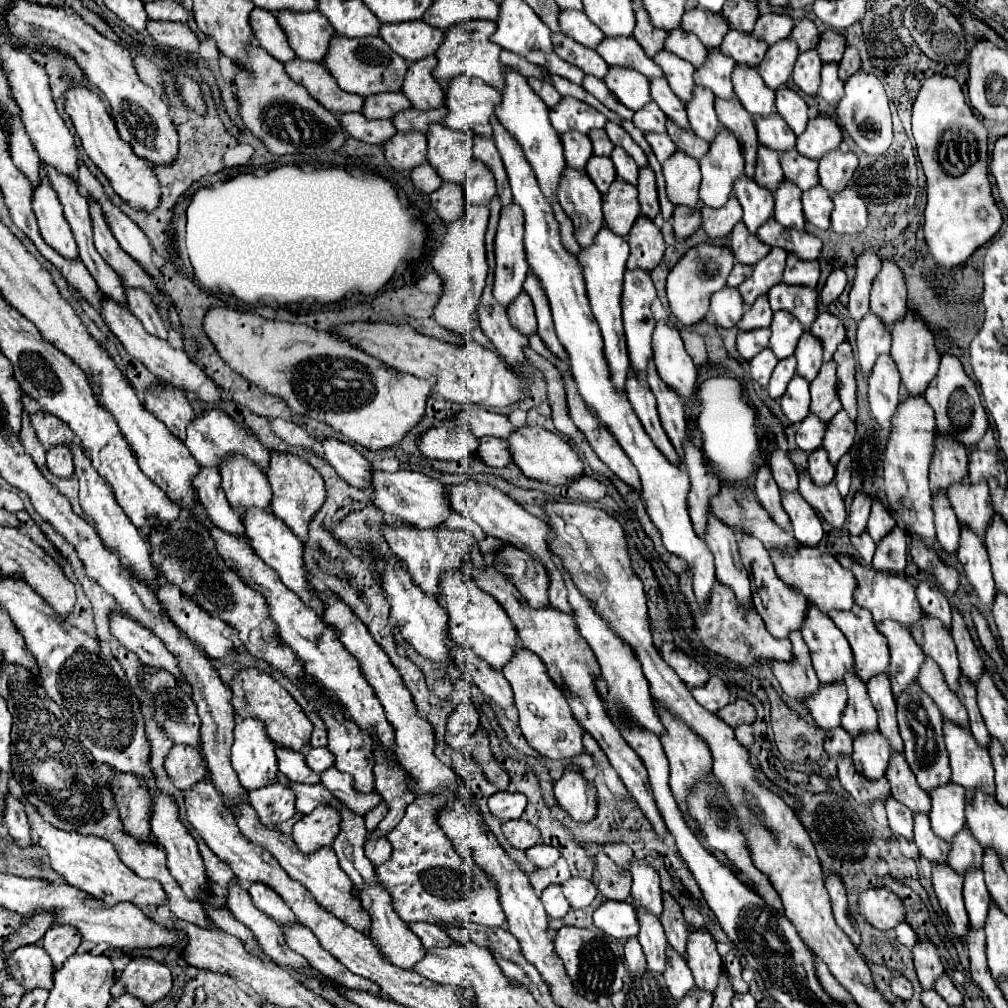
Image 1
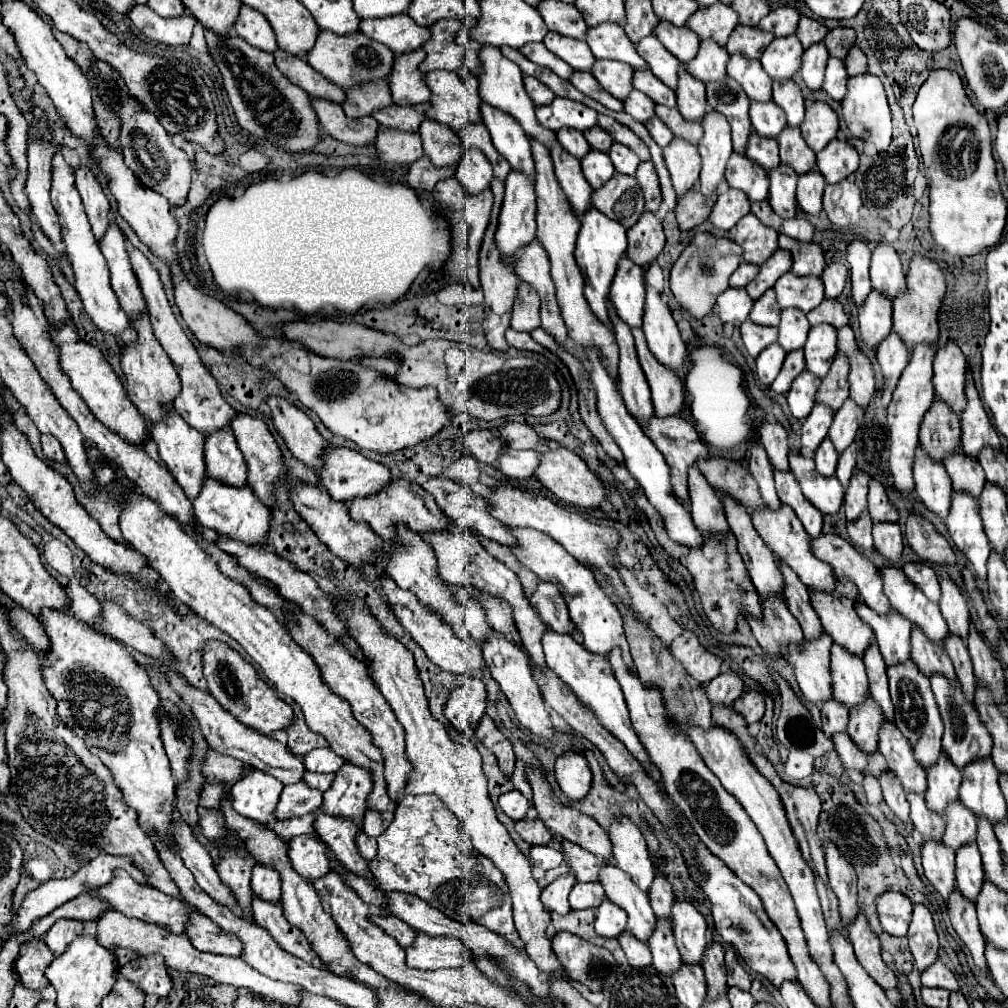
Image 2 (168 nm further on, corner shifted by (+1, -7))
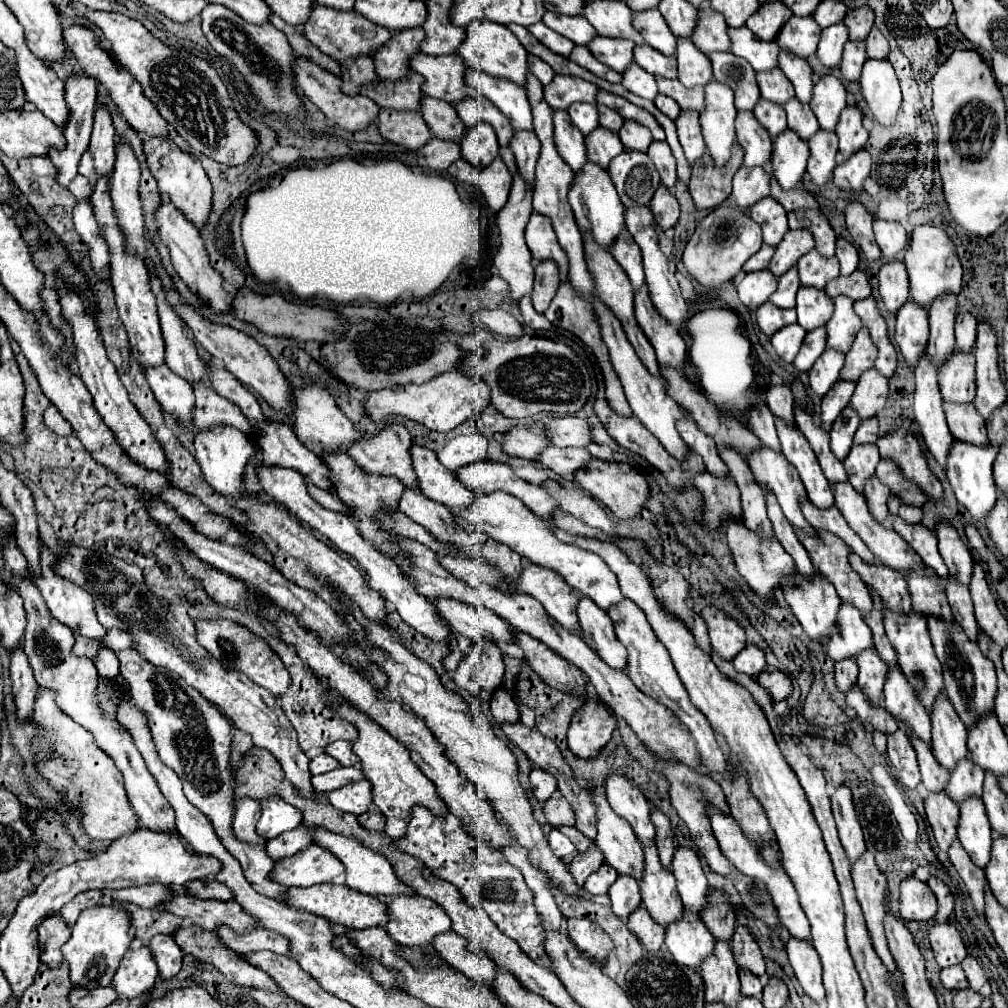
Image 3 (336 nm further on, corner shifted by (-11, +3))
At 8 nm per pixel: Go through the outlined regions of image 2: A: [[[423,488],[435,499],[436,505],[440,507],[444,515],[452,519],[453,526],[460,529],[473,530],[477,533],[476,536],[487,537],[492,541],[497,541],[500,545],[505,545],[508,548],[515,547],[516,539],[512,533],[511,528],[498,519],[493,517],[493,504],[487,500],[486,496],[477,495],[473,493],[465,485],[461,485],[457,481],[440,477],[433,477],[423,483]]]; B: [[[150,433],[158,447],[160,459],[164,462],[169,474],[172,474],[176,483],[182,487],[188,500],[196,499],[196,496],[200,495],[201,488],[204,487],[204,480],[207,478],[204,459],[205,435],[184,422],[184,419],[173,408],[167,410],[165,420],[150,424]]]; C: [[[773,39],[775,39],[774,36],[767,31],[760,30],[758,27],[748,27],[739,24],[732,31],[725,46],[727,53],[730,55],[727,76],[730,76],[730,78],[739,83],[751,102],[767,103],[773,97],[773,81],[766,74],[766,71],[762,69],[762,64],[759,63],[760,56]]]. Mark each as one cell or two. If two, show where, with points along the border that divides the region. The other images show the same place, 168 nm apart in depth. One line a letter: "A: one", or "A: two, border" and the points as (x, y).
A: one
B: one
C: two, border (730, 56), (739, 53), (747, 58), (756, 58), (758, 60)

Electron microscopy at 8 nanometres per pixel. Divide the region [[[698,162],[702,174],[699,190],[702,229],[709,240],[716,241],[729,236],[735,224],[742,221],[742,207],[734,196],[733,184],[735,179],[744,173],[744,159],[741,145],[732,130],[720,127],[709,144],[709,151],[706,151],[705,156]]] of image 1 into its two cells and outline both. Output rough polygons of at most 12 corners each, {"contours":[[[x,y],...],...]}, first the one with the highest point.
{"contours":[[[720,127],[698,160],[701,205],[719,208],[744,173],[739,141]],[[734,193],[722,207],[701,205],[702,229],[712,241],[742,221]]]}

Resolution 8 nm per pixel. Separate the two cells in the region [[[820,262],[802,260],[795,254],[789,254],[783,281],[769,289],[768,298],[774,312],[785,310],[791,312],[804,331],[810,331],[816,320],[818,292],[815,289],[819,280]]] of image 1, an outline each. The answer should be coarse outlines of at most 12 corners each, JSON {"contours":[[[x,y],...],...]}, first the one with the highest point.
{"contours":[[[789,254],[783,281],[816,288],[820,262]],[[782,281],[768,292],[774,312],[791,312],[810,331],[815,288]]]}

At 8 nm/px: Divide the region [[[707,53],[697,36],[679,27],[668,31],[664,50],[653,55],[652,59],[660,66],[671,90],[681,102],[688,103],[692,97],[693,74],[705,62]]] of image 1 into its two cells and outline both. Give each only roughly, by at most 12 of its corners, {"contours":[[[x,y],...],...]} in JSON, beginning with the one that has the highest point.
{"contours":[[[680,27],[668,31],[664,49],[693,64],[705,62],[707,48]],[[666,49],[652,59],[673,93],[688,103],[695,85],[693,64]]]}

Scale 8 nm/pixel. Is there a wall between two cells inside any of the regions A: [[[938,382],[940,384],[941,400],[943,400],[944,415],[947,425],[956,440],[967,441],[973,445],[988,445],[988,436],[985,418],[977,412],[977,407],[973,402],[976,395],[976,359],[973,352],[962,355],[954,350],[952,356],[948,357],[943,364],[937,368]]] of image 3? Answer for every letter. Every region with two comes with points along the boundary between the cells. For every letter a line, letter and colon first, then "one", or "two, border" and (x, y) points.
A: two, border (972, 402), (958, 403), (944, 403)

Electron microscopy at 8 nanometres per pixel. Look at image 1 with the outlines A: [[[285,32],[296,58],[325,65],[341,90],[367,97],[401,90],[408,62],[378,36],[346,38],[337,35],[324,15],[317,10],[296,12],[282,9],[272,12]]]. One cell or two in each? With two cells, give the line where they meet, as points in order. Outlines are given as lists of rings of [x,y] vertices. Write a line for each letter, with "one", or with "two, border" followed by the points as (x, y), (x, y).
A: two, border (335, 33), (327, 44), (322, 63)

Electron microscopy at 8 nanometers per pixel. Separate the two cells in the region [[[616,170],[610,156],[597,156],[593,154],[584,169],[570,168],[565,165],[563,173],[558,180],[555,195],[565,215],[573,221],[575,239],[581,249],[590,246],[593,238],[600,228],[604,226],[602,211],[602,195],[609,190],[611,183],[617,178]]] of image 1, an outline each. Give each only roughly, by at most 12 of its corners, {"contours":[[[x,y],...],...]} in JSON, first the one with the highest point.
{"contours":[[[593,154],[587,175],[601,195],[618,177],[610,156]],[[565,165],[555,195],[581,249],[604,226],[602,195]]]}

